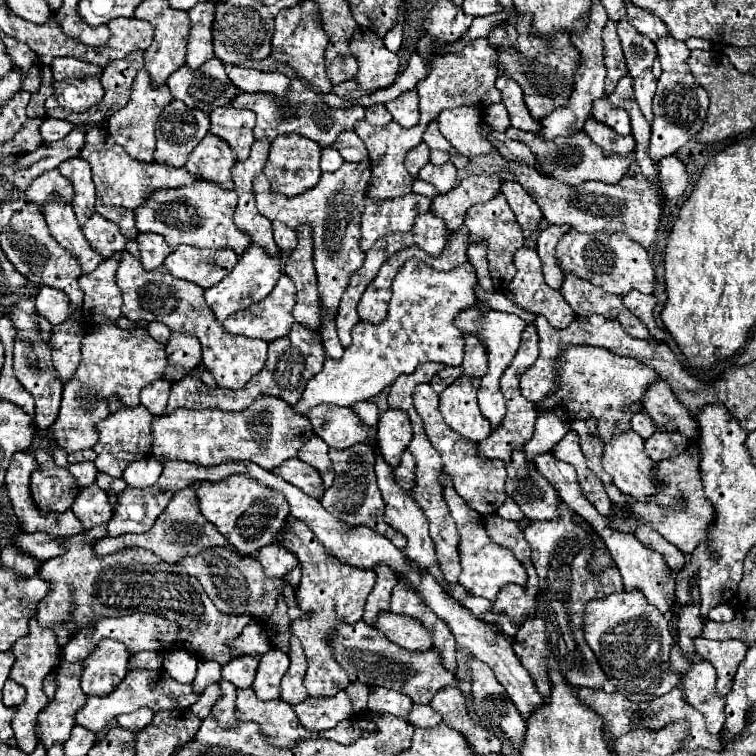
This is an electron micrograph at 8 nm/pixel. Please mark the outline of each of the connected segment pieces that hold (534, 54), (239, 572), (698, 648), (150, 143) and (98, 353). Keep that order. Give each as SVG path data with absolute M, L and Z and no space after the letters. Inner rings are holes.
M519 17L519 21L517 21L519 39L513 43L505 37L505 31L501 27L503 25L497 25L491 31L489 41L497 49L511 49L511 51L499 51L499 59L497 59L499 69L509 73L509 77L513 77L523 87L525 105L529 107L529 113L533 115L533 119L541 121L543 117L553 113L553 109L565 107L573 93L575 73L581 65L579 63L581 53L571 45L569 37L565 33L559 33L553 43L545 43L545 41L541 41L541 37L533 37L531 27L529 27L529 17ZM513 51L517 51L517 53L513 53Z
M215 547L215 549L207 549L207 551L203 551L203 553L195 555L195 557L185 557L181 561L181 565L185 567L185 571L189 575L195 575L199 579L205 593L213 601L213 605L223 613L229 613L229 615L249 613L249 617L255 619L257 623L265 623L276 607L277 600L275 598L278 596L278 590L281 590L287 607L289 607L291 621L309 617L309 613L299 609L295 599L295 590L282 579L265 577L263 569L261 569L261 565L259 565L259 561L255 557L239 557L231 549Z
M705 637L693 639L695 653L709 661L717 671L717 693L725 697L731 689L737 665L743 661L747 653L747 645L743 641L731 639L731 641L709 641Z
M141 69L133 81L133 91L131 91L131 99L129 103L119 109L109 121L107 121L107 131L113 137L113 141L117 145L121 145L131 157L135 159L145 159L147 163L153 161L153 153L155 153L155 125L157 125L157 117L163 111L163 107L171 101L171 93L167 85L161 85L159 89L151 87L149 75L145 73L145 69Z
M113 323L97 325L91 333L87 333L81 343L81 355L81 365L75 371L73 381L63 387L63 401L57 421L49 429L59 447L63 447L67 453L91 449L95 445L95 425L109 415L109 395L117 393L123 405L135 407L139 403L139 391L145 385L161 379L167 365L165 345L153 341L147 329L121 329Z

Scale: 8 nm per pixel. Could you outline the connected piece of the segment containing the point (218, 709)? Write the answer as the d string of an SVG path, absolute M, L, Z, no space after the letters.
M219 681L219 687L221 687L221 697L219 701L211 707L211 715L217 719L219 725L223 727L237 727L241 721L237 717L237 709L235 709L235 685L229 685L227 681Z

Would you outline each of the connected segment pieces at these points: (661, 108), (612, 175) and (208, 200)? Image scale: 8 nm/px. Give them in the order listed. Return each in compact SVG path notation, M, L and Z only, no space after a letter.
M663 37L655 45L659 51L659 61L661 61L663 73L657 81L657 93L653 97L655 121L651 127L653 135L651 135L649 153L651 153L653 161L659 163L661 157L677 153L677 149L681 145L685 145L689 139L693 139L693 135L701 129L705 115L707 115L709 97L707 97L707 91L695 83L693 75L687 69L687 59L689 59L691 51L687 49L687 45L683 41L677 41L673 37Z
M509 127L505 131L505 135L509 139L517 139L517 141L523 141L525 145L529 145L529 149L535 155L537 167L543 169L551 179L559 179L567 185L581 185L585 181L617 183L623 177L623 173L627 171L629 163L635 159L635 153L631 153L627 157L603 153L603 149L599 145L595 145L585 131L579 131L571 137L557 137L553 141L545 141L543 137L537 137L535 133L529 133L529 131L523 131L523 129L513 129L513 127Z
M199 179L193 185L181 185L177 189L155 189L145 199L145 205L135 209L135 219L137 219L137 229L141 233L163 235L163 239L171 249L177 249L177 245L185 243L201 249L231 247L237 255L241 255L251 245L251 241L233 223L235 207L237 207L235 191L219 189L217 185Z

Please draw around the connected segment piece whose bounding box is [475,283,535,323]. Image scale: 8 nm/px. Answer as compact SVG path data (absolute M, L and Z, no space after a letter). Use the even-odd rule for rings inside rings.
M479 283L475 285L475 295L477 295L477 299L479 299L479 301L489 303L489 307L491 307L491 309L507 311L507 313L515 313L515 315L519 315L521 319L525 319L527 323L531 323L531 321L533 321L533 317L535 317L533 313L519 309L513 301L509 301L509 299L507 299L503 293L499 293L499 291L489 291L489 293L485 293L485 291L479 287Z

